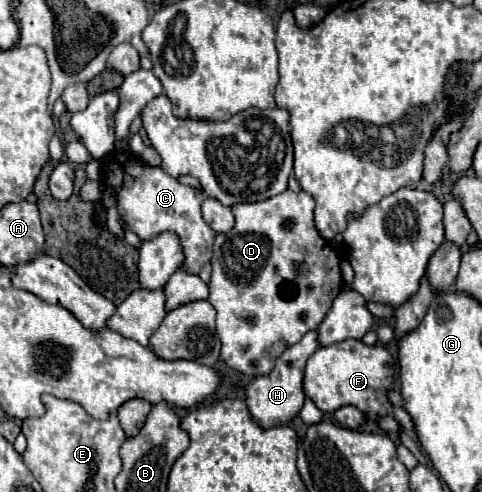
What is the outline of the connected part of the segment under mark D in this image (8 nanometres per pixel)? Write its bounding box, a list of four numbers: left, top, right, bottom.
[207,190,341,376]

